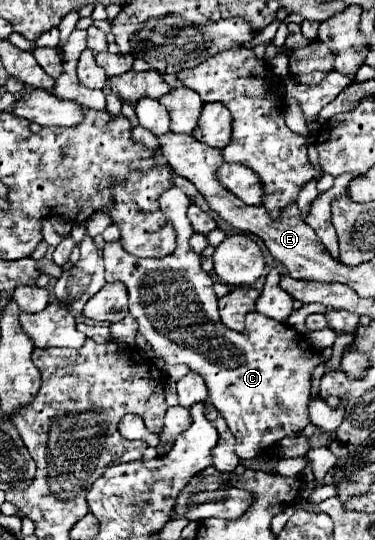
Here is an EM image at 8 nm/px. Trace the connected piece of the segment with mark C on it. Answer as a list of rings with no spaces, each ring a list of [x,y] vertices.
[[[176,186],[166,190],[160,196],[160,210],[174,224],[178,236],[178,248],[174,254],[166,258],[136,258],[130,256],[120,242],[110,242],[104,246],[104,262],[106,262],[106,282],[124,282],[130,294],[130,312],[138,320],[140,332],[146,336],[148,344],[156,354],[164,358],[166,364],[186,364],[192,372],[198,372],[208,386],[208,400],[218,408],[224,416],[228,428],[236,436],[236,456],[240,460],[252,460],[270,448],[274,448],[284,436],[300,434],[308,422],[308,396],[310,396],[310,380],[316,366],[326,364],[328,358],[316,350],[308,338],[278,320],[262,316],[254,312],[254,322],[246,324],[244,332],[228,330],[220,322],[218,314],[218,296],[214,292],[214,280],[200,268],[200,254],[192,252],[188,240],[194,234],[186,210],[192,200]]]

